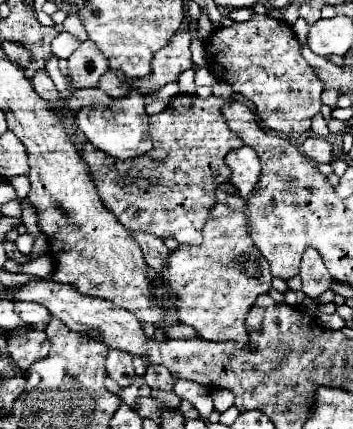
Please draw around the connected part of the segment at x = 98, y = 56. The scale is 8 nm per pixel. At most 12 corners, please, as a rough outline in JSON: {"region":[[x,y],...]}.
{"region":[[89,39],[67,59],[77,89],[95,85],[107,57]]}

